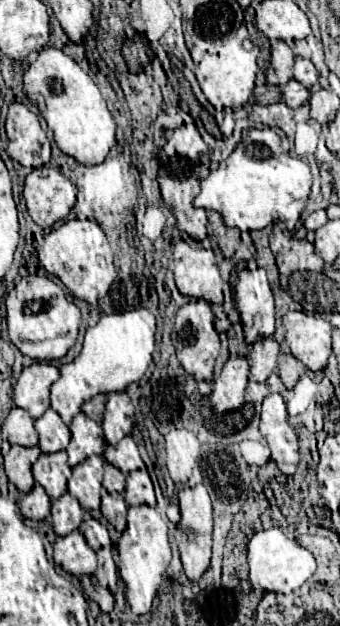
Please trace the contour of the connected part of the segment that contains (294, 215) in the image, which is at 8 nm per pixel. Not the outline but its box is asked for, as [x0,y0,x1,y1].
[194,128,310,230]

